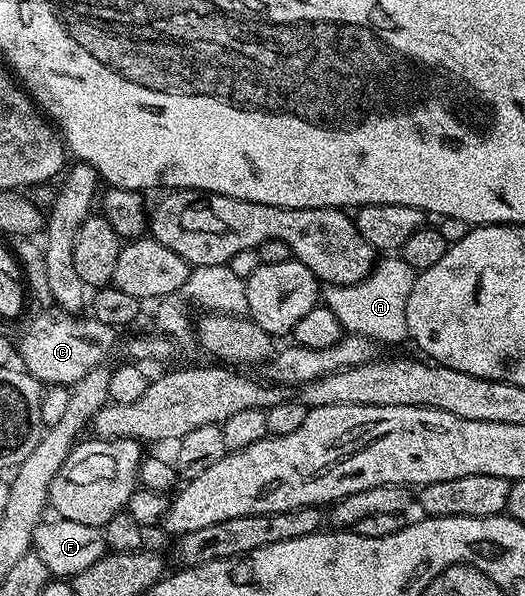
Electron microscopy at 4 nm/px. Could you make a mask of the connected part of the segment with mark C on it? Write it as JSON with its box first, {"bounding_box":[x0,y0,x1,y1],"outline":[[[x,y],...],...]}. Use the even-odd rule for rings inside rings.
{"bounding_box":[16,306,119,386],"outline":[[[50,306],[47,312],[42,312],[30,324],[30,329],[19,339],[16,352],[22,356],[21,367],[34,376],[42,386],[65,384],[73,386],[88,374],[88,370],[101,368],[106,359],[114,352],[114,343],[119,333],[112,326],[104,326],[104,322],[87,318],[81,320],[81,315],[63,312],[57,306]]]}

